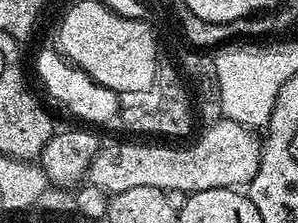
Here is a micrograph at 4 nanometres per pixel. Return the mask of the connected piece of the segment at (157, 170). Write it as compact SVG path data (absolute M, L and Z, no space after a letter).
M225 118L218 121L195 142L191 148L178 148L169 152L162 142L142 142L146 144L110 144L99 147L96 158L92 158L90 169L86 171L85 179L92 186L96 186L107 194L132 190L135 186L156 186L166 193L180 191L183 194L212 190L213 188L237 188L249 185L250 179L256 174L260 166L262 141L255 129L247 128L240 122L232 122Z

